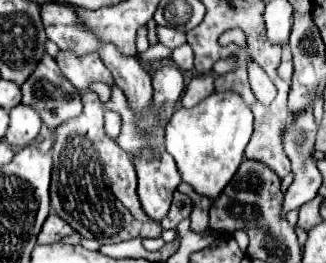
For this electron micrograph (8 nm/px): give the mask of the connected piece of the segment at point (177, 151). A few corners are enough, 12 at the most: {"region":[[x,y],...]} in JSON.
{"region":[[238,92],[176,108],[166,152],[214,200],[252,136]]}

